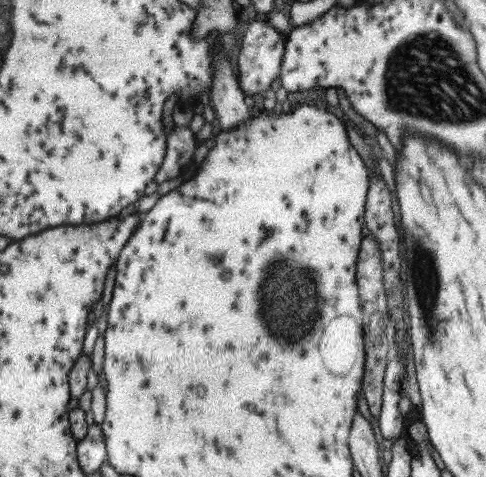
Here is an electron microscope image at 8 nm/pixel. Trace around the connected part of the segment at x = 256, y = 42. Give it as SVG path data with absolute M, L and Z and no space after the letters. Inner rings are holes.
M251 21L246 27L236 58L239 85L245 95L264 94L279 77L287 35L276 30L268 21Z

